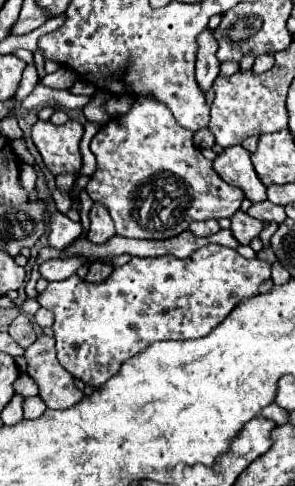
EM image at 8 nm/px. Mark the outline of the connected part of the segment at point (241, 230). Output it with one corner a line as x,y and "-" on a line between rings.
241,210
231,218
231,232
239,240
239,244
249,244
253,238
259,236
261,230
263,230
263,224

